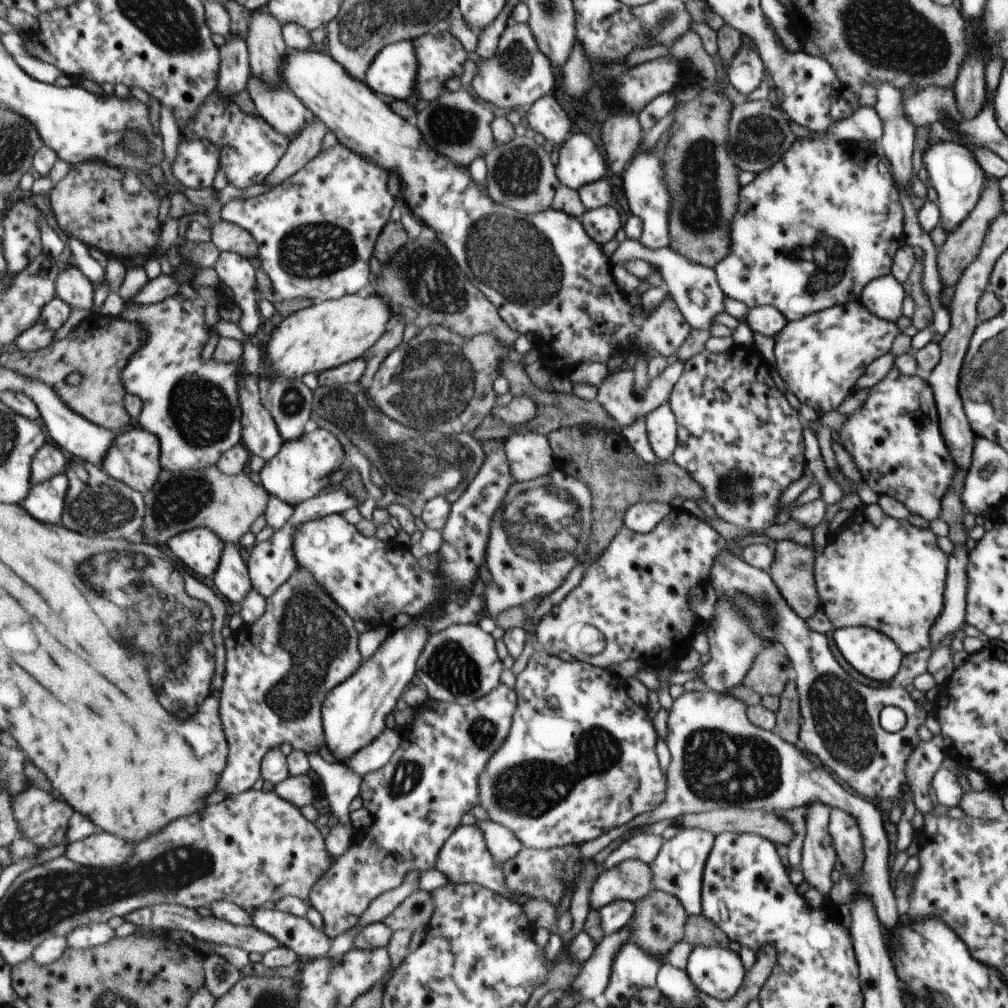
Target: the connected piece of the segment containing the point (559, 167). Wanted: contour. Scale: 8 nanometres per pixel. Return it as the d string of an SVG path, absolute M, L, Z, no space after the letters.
M572 133L554 152L554 173L561 185L578 190L605 174L605 162L589 135Z

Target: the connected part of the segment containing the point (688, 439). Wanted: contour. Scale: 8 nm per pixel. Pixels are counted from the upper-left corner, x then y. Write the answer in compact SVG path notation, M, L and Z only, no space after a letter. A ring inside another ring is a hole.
M752 344L748 346L732 346L723 351L722 353L712 354L704 349L699 354L692 356L689 360L686 360L683 364L683 370L675 382L674 387L670 390L667 403L669 404L672 412L674 413L676 426L677 426L677 439L678 444L674 448L673 458L674 463L679 465L679 468L685 469L693 480L703 489L704 498L706 502L709 502L713 506L715 514L718 518L733 526L739 526L739 528L749 528L753 532L757 530L763 530L768 526L774 524L773 519L779 513L778 504L781 500L782 492L794 483L803 472L803 466L805 466L805 456L803 456L803 436L801 436L801 422L799 422L799 416L797 412L787 406L787 400L781 396L781 391L777 390L777 387L773 386L772 380L769 380L769 372L765 360L763 360L761 354L755 350ZM749 374L755 376L755 380L747 380Z

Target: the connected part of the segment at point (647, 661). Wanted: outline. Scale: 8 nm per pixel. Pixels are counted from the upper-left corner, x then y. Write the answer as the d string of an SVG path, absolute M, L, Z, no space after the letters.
M681 508L670 510L670 513L665 515L663 520L657 522L647 534L631 532L631 530L624 526L622 530L618 532L618 535L615 536L613 540L610 540L610 544L605 548L602 554L589 563L587 568L582 572L582 577L577 586L568 592L558 604L551 606L550 610L540 618L534 638L536 648L545 651L547 654L557 655L559 651L567 650L567 644L563 642L563 636L565 636L565 628L567 628L569 624L591 624L591 626L595 626L595 628L603 634L606 646L599 654L584 656L584 660L587 660L587 662L595 667L605 669L610 664L617 664L618 662L623 662L623 660L632 658L649 668L660 668L690 655L692 649L691 641L694 635L693 632L695 632L695 626L697 626L699 622L689 610L686 594L688 593L688 590L692 589L695 585L701 585L709 579L710 568L717 561L719 552L723 551L725 548L727 548L726 540L723 539L723 537L721 537L708 523L700 521L698 517L691 516L691 513L681 510Z

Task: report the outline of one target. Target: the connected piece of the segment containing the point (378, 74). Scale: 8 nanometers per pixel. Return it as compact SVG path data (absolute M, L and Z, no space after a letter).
M399 41L378 52L367 67L367 86L383 96L391 96L395 101L411 100L416 88L419 64L416 59L415 44Z

